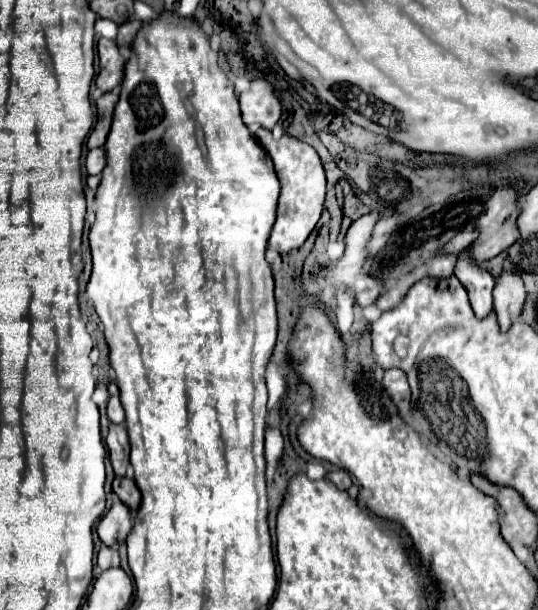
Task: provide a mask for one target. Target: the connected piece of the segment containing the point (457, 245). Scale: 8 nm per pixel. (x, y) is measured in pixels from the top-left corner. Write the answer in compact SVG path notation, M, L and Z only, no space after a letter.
M462 232L462 234L456 234L456 236L446 244L446 252L462 252L470 242L474 242L472 238L476 238L474 232Z

